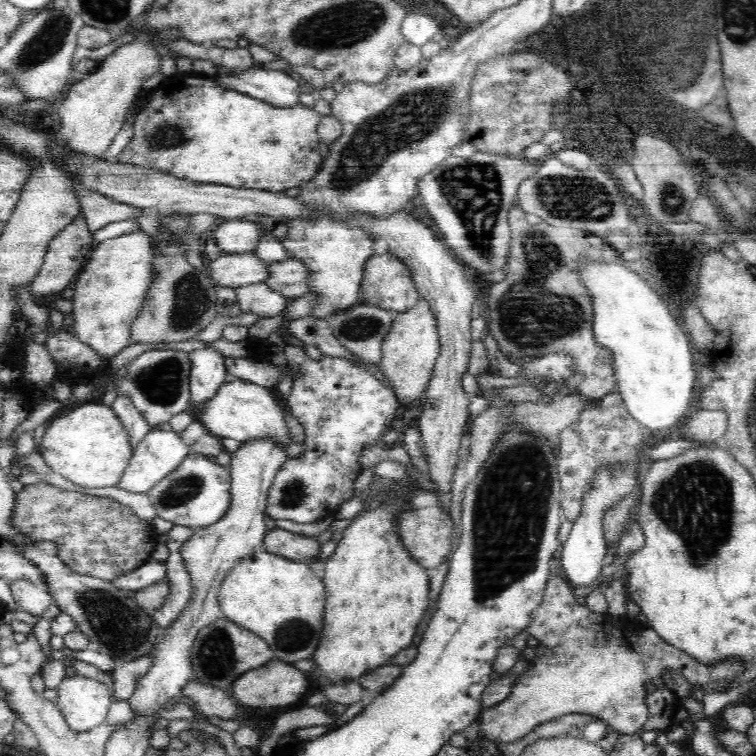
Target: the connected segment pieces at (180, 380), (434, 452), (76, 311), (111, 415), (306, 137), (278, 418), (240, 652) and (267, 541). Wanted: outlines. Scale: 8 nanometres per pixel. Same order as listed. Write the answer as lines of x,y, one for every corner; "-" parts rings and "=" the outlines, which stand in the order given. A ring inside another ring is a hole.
154,350
144,352
131,361
128,375
118,386
118,396
129,396
134,407
142,414
151,428
168,423
173,416
188,411
190,391
191,363
186,352
176,350
=
398,212
390,214
390,217
387,218
365,216
363,213
346,213
346,217
350,219
352,225
360,225
360,227
364,227
364,230
370,231
374,237
386,240
388,251
406,262
406,266
409,267
418,292
420,292
422,298
427,300
431,311
434,313
435,321
437,322
440,354
438,354
438,360
436,360
436,366
434,366
432,378
427,387
428,398
424,398
425,408
422,416
419,418
418,429
422,433
419,440
420,445
422,445
422,451
424,451
424,455
428,455
426,463
428,463
430,479
434,479
434,483
440,488
438,496
434,496
437,498
437,502
440,502
440,506
450,506
452,476
454,476
453,470
457,463
458,448
460,448
462,437
467,436
468,430
464,430
464,428
469,427
468,404
470,404
471,400
463,389
463,377
466,376
469,368
472,349
472,336
470,336
472,326
470,326
470,320
472,320
472,304
476,302
476,294
470,290
470,282
464,276
465,267
461,265
450,249
445,246
444,240
436,238
433,229
418,221
413,213
=
140,229
104,240
93,248
90,258
72,283
71,330
80,342
105,362
104,374
113,373
110,360
130,346
132,324
142,310
147,288
154,278
152,255
151,240
=
89,402
78,404
54,419
46,430
46,434
43,435
39,452
52,470
79,486
94,489
119,486
120,477
123,470
126,470
133,453
132,447
130,447
129,432
123,426
121,418
113,410
113,407
104,405
104,403
=
177,72
148,90
133,123
134,135
117,161
199,183
280,192
301,185
317,172
318,164
308,160
314,152
319,152
317,128
322,117
314,108
302,104
275,107
247,94
227,90
208,77
=
236,378
218,387
214,398
207,400
202,410
199,410
197,420
206,427
209,433
219,438
234,438
242,442
251,441
254,438
272,437
285,450
285,447
293,441
290,438
281,406
282,404
272,398
268,387
=
225,617
216,619
202,628
189,653
193,666
193,680
197,680
199,684
227,690
242,674
264,666
273,658
269,644
262,637
239,624
229,622
=
276,527
267,531
263,544
269,553
282,555
287,559
306,564
320,561
317,557
320,543
313,537
305,537

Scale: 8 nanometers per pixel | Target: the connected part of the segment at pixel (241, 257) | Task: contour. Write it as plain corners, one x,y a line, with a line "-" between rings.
253,252
222,254
206,264
213,286
240,288
265,282
269,277
268,262
260,260

